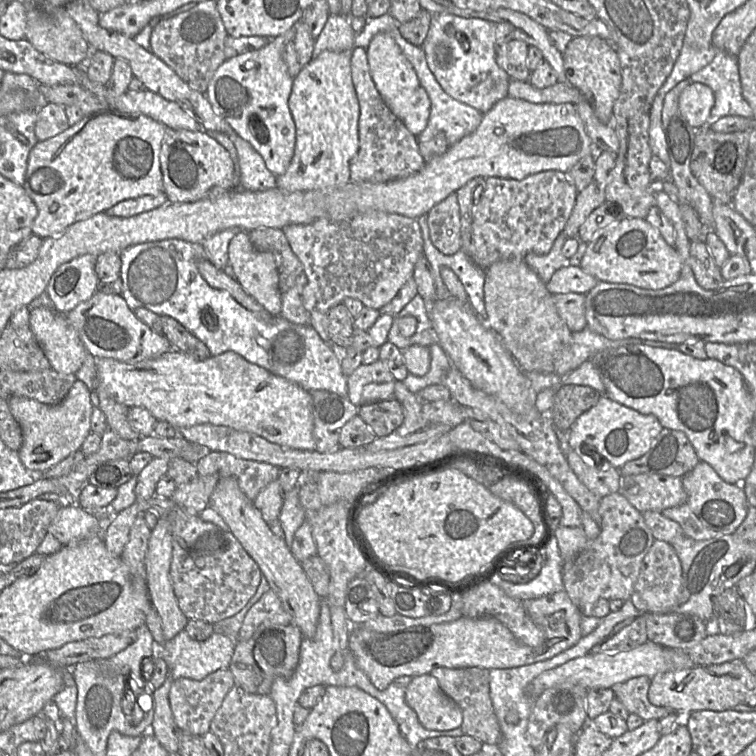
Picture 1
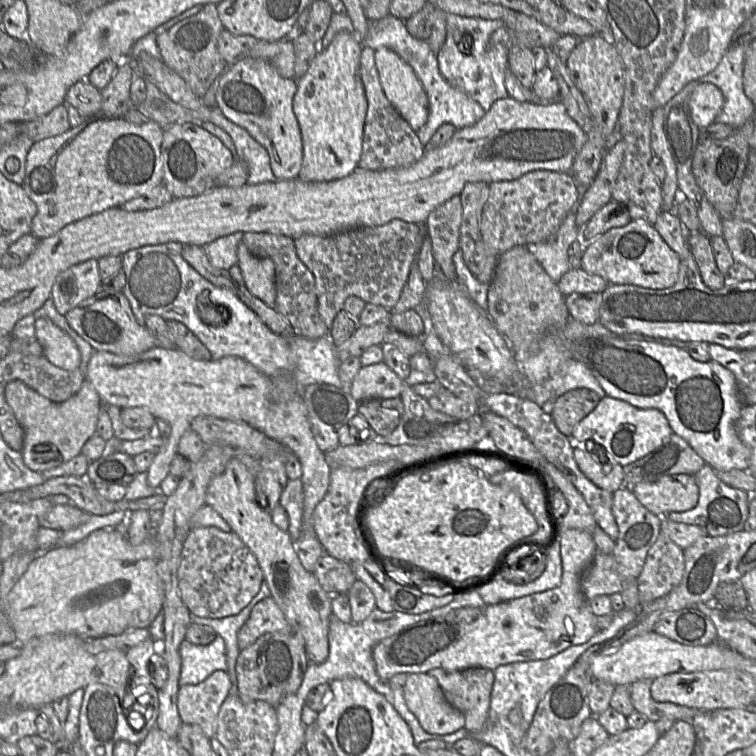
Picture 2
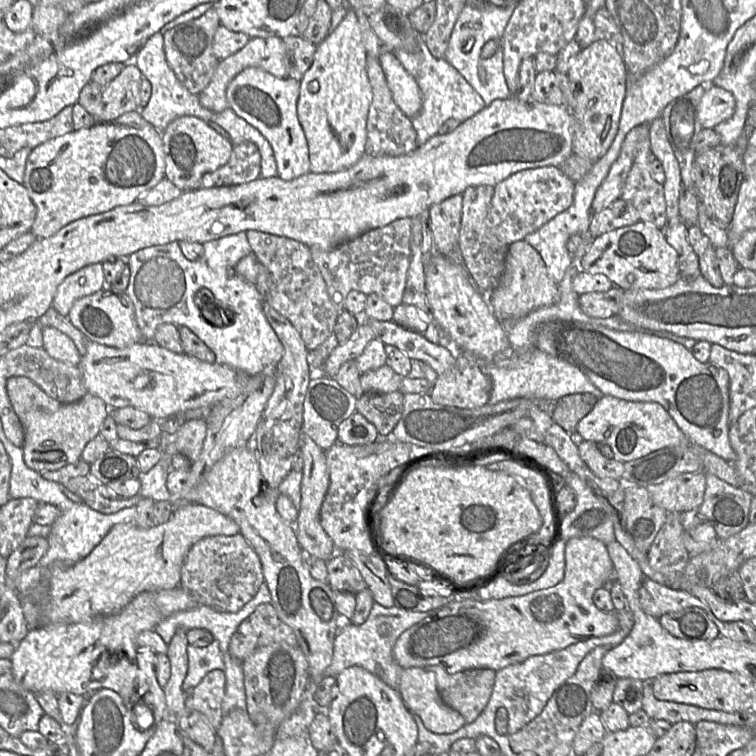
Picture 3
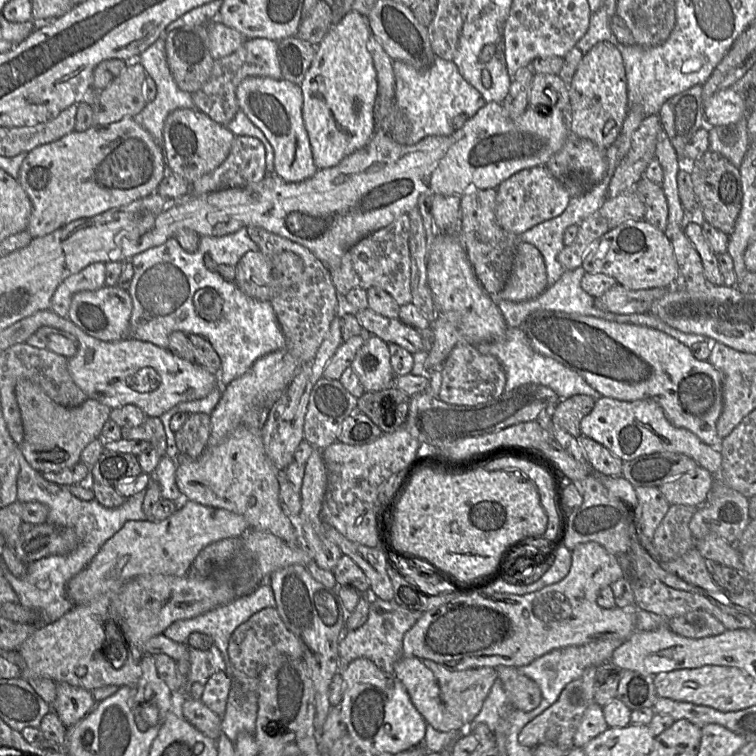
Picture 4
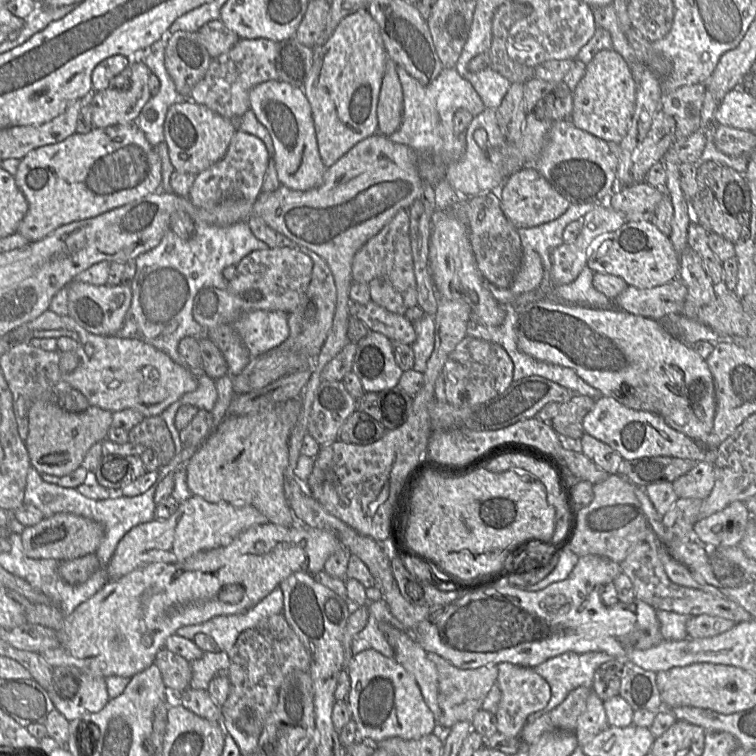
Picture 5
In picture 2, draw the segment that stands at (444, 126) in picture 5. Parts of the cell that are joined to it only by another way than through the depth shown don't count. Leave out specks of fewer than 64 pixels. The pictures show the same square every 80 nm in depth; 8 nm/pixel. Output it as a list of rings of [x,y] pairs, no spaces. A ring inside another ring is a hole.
[[[390,14],[382,19],[370,21],[369,30],[361,41],[362,46],[372,48],[387,47],[398,54],[415,72],[420,80],[429,101],[427,122],[416,131],[420,143],[425,146],[434,132],[444,123],[452,124],[456,129],[468,127],[477,123],[486,113],[482,106],[463,91],[451,86],[439,70],[436,54],[432,52],[426,40],[414,38],[405,26],[405,20]]]

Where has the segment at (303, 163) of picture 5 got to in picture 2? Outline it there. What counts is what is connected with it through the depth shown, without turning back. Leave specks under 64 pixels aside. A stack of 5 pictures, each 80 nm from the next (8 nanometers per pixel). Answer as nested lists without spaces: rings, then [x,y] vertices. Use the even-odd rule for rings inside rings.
[[[242,56],[229,64],[217,79],[215,105],[233,123],[245,128],[269,153],[273,174],[278,180],[290,180],[298,177],[303,159],[301,131],[292,110],[293,97],[297,90],[295,78],[283,78],[267,61]]]

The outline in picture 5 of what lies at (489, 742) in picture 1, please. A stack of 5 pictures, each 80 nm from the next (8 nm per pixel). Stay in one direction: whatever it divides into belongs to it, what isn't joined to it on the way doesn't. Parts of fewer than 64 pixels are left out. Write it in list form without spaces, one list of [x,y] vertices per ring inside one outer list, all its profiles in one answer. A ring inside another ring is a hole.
[[[427,652],[427,658],[435,665],[438,673],[438,704],[441,715],[437,724],[451,728],[460,721],[472,721],[498,676],[497,665],[484,665],[476,669],[460,669],[440,655]]]

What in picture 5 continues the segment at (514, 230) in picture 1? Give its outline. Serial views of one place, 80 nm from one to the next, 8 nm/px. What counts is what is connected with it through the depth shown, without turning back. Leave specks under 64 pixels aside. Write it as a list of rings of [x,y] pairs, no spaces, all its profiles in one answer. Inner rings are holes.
[[[525,167],[509,176],[499,188],[501,209],[516,227],[531,228],[562,216],[571,203],[559,194],[535,167]]]

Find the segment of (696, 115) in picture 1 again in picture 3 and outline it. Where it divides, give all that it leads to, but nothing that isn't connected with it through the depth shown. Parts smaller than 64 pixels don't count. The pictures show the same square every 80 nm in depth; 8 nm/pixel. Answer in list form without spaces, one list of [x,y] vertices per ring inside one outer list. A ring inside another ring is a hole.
[[[707,85],[698,107],[698,116],[703,128],[713,128],[729,119],[735,111],[733,94],[715,85]]]

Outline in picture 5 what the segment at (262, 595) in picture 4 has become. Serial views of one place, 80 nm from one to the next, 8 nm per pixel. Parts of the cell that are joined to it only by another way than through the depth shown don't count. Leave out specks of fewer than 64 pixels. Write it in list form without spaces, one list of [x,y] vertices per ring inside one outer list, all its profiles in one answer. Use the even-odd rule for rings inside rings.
[[[278,586],[255,606],[242,613],[219,615],[199,624],[182,626],[175,634],[193,639],[197,633],[205,633],[216,641],[221,651],[229,655],[243,631],[257,627],[270,616],[282,611],[283,592]]]

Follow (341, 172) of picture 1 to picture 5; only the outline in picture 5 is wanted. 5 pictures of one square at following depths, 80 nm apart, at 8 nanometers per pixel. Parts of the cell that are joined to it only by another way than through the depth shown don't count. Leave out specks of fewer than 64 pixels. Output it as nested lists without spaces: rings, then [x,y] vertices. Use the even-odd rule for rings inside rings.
[[[360,9],[342,19],[327,41],[313,49],[313,64],[302,90],[311,106],[320,157],[326,168],[329,168],[358,142],[378,132],[377,106],[389,57],[379,25],[367,9]]]

